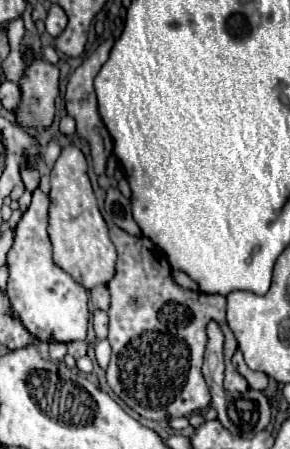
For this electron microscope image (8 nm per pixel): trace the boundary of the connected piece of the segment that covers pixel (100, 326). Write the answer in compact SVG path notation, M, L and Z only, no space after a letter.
M95 310L95 314L93 314L93 330L95 330L95 342L107 338L107 312Z

